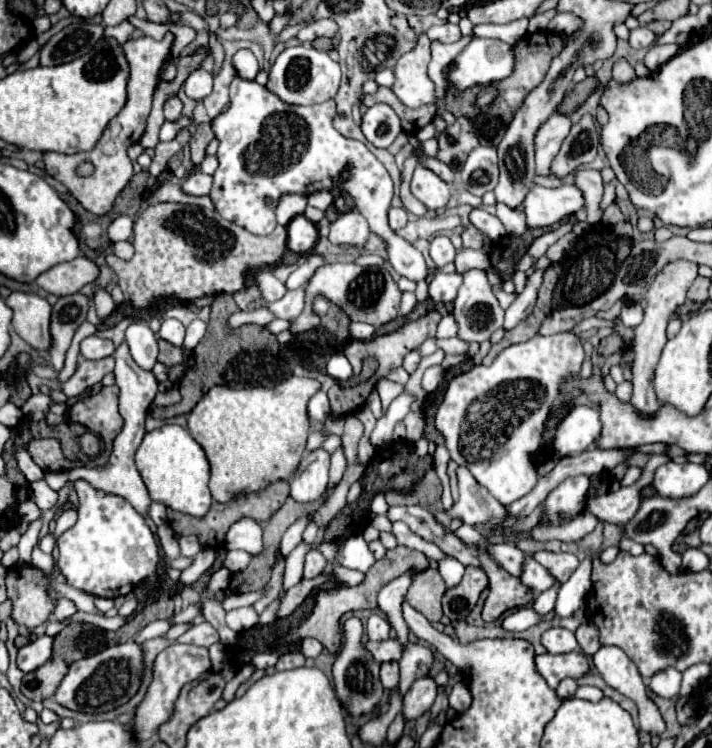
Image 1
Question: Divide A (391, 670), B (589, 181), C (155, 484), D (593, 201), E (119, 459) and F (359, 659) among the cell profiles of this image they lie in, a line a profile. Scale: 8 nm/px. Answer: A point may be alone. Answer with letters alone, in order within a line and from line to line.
A
B D
C
E
F

